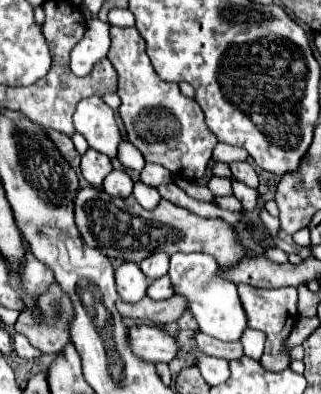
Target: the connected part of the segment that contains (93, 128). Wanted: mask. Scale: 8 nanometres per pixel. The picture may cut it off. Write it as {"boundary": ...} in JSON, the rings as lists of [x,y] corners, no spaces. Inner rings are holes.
{"boundary":[[[87,97],[79,101],[73,115],[73,125],[75,131],[87,139],[91,149],[111,159],[117,157],[117,147],[123,137],[111,107],[107,107],[101,97]]]}

